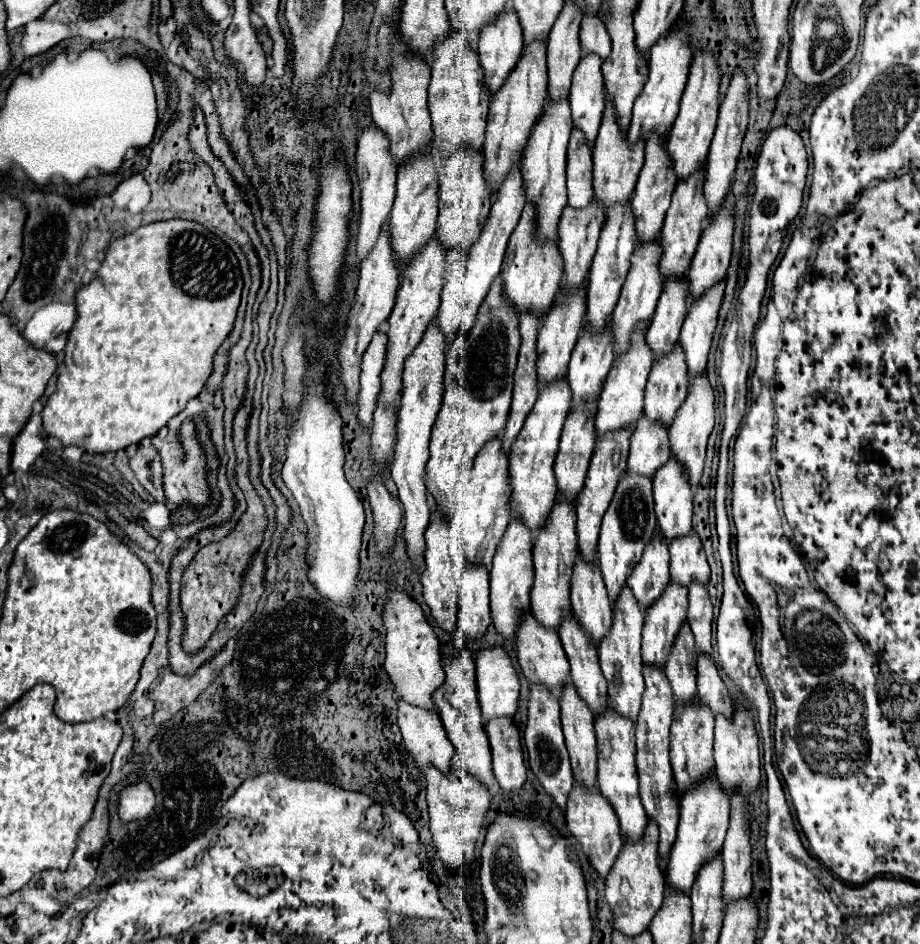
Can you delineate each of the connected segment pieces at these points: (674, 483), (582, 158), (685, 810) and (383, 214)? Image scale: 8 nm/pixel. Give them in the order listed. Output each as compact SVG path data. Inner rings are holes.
M670 458L654 476L656 518L666 540L692 530L692 498L688 480L684 480L684 468Z
M576 128L570 134L566 162L568 204L572 208L584 208L592 200L592 148L584 140L584 132L576 132Z
M712 770L712 780L708 784L696 784L692 792L686 792L680 798L680 824L678 824L678 836L670 852L670 864L666 870L666 884L674 890L684 890L690 892L696 874L700 866L716 856L722 848L726 830L728 830L728 812L730 812L730 802L724 792L720 792L720 784L716 784L716 776Z
M374 122L362 132L358 140L356 172L360 178L360 202L362 202L360 230L358 230L358 256L360 260L364 260L390 216L392 200L396 194L396 164L392 164L392 156L388 156L388 140L384 140L384 132L380 132L380 128L376 128Z

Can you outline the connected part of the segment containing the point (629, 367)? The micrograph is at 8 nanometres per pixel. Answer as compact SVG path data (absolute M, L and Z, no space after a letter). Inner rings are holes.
M636 332L632 338L632 352L624 356L624 360L616 360L608 372L604 382L600 400L598 400L598 414L596 414L596 432L602 436L608 430L618 430L624 426L632 426L644 414L644 386L650 374L652 356L648 356L648 344L644 344L644 332Z

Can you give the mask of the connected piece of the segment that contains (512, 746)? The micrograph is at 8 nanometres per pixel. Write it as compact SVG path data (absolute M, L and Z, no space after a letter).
M502 716L500 720L488 720L484 730L490 740L492 772L496 782L504 792L520 790L526 782L526 766L520 746L520 732L514 720L508 720L508 716Z

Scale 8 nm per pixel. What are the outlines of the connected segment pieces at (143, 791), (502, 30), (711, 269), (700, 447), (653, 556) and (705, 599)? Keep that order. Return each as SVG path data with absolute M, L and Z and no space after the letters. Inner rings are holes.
M138 782L134 786L128 786L120 794L120 804L118 804L118 814L124 822L134 822L134 820L144 820L154 812L156 796L150 784Z
M504 10L496 16L496 24L488 24L478 40L478 54L484 68L486 86L496 92L508 72L516 66L524 48L520 20L514 10Z
M728 198L728 200L724 200L724 208L720 208L720 212L716 212L716 220L712 220L712 224L708 224L702 230L698 250L696 250L690 270L688 270L690 300L700 298L706 292L706 288L710 288L712 284L716 284L718 280L722 280L726 276L730 256L732 256L732 236L734 236L734 206L732 206L732 200Z
M704 372L704 376L696 376L696 380L692 380L692 384L688 386L688 396L686 396L676 420L672 422L672 428L670 428L672 456L690 474L692 490L698 488L698 482L700 482L700 476L702 476L704 456L706 456L706 442L708 442L708 436L710 436L712 428L714 428L714 390L712 390L712 386L708 382L708 376Z
M654 534L648 542L648 548L644 548L640 564L636 564L632 576L628 576L628 586L642 608L648 608L654 600L658 600L668 586L668 568L668 544L664 544L664 540Z
M692 584L688 588L688 624L696 638L698 652L708 654L712 650L712 620L714 620L714 606L704 584Z

